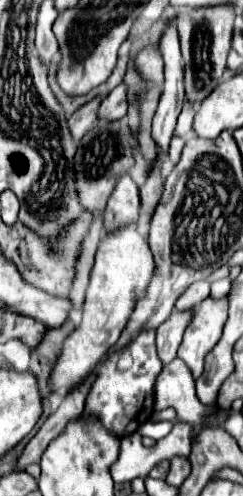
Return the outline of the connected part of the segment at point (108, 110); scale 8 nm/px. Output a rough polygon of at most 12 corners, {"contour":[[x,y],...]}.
{"contour":[[119,84],[99,108],[101,120],[119,120],[129,108],[127,86]]}

